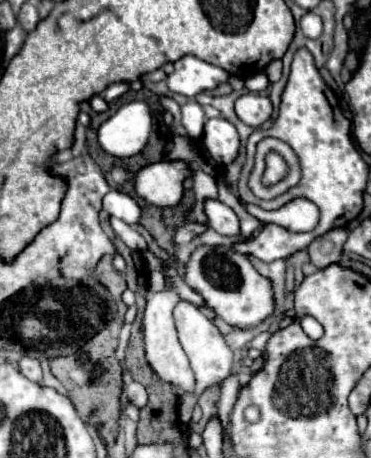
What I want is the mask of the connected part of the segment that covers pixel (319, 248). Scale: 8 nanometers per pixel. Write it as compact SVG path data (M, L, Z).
M332 229L328 233L324 233L322 237L316 237L310 245L308 245L308 257L310 263L314 263L316 267L326 267L330 263L340 261L342 255L342 245L348 237L346 229Z

